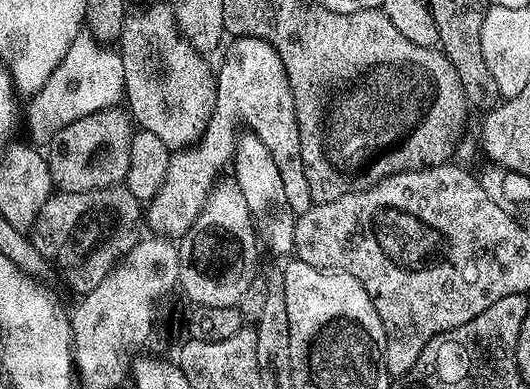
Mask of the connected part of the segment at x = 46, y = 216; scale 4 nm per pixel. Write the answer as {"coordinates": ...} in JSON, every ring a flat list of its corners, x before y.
{"coordinates":[[124,185,99,187,93,191,60,191,49,195,40,207,30,231,30,238,34,249,38,249,45,261,49,264,57,263,66,274,72,275,80,293,87,293,94,290,98,281,102,281,102,277,112,269,118,257,137,243,136,221,139,217,141,220,141,206]]}

